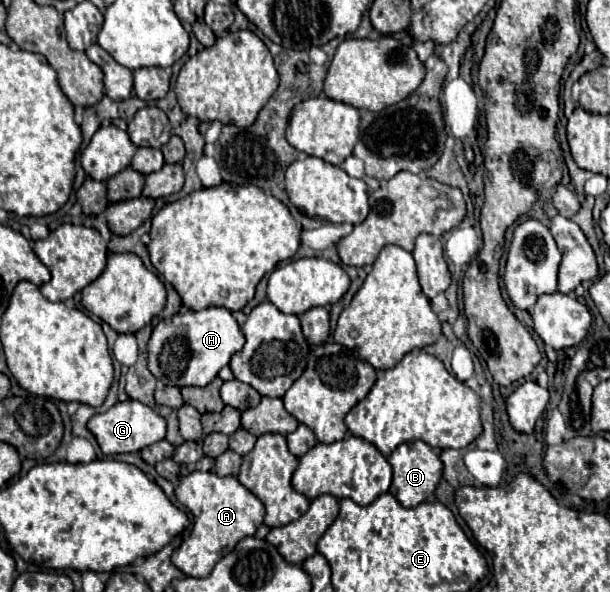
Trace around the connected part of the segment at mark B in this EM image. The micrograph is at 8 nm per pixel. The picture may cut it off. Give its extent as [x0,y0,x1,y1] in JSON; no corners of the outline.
[388,440,442,508]

